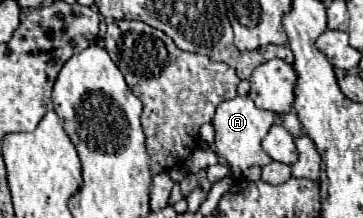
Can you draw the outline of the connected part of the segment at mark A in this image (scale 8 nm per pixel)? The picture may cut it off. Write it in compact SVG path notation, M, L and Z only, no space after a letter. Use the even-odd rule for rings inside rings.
M234 97L234 99L228 99L224 103L220 103L216 107L216 115L212 119L214 123L214 129L216 129L216 149L218 149L218 155L224 157L230 167L234 171L244 171L248 169L250 165L268 165L272 159L264 153L262 149L262 139L266 137L266 133L270 131L272 123L274 123L274 115L270 111L262 111L254 105L254 101L250 97Z

